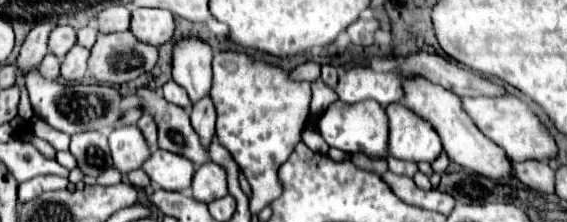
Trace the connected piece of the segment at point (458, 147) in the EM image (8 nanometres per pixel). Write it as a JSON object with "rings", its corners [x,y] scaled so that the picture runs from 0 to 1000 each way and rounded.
{"rings":[[[743,347],[714,365],[711,401],[714,401],[711,464],[764,563],[764,581],[778,617],[778,644],[781,644],[788,707],[799,734],[806,734],[820,761],[831,761],[845,788],[855,788],[862,806],[884,806],[884,797],[901,788],[901,743],[898,743],[898,716],[891,707],[891,680],[884,680],[866,626],[859,626],[838,572],[838,554],[817,500],[813,446],[802,419],[792,419],[788,401],[778,401],[778,383],[764,383]]]}

